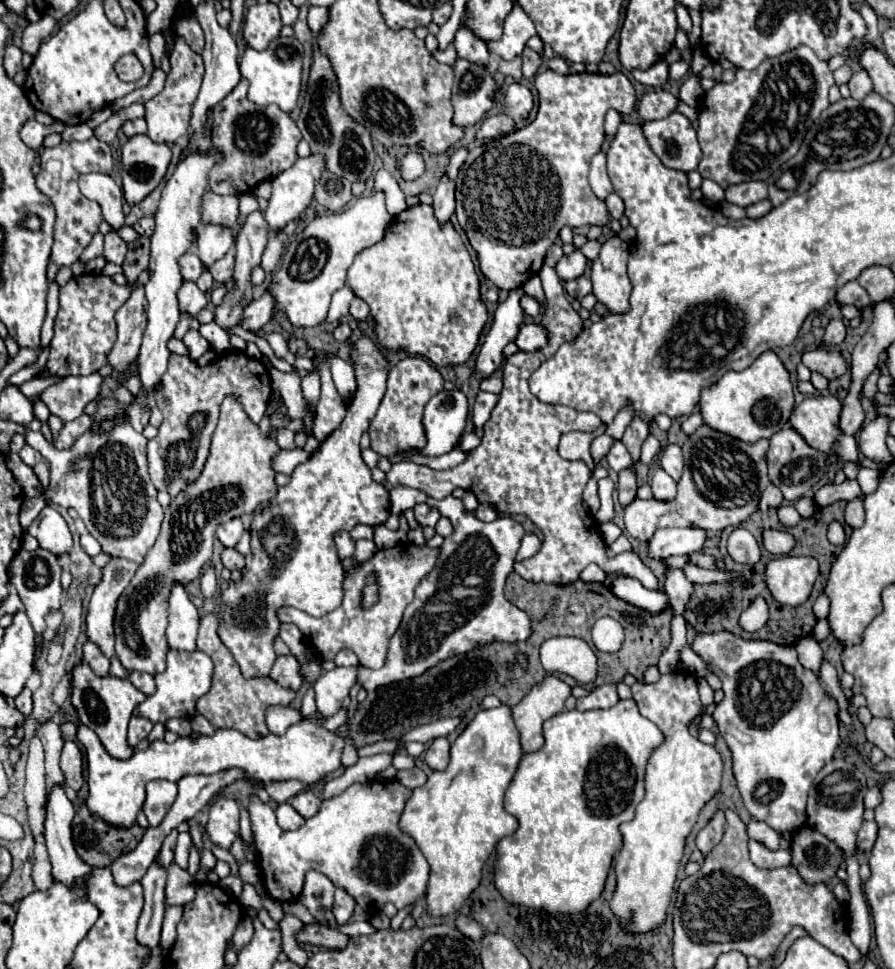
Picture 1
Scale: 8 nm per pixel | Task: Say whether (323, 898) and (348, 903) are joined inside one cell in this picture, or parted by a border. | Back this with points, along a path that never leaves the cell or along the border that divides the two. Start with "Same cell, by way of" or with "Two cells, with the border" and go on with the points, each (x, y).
Two cells, with the border (336, 887), (334, 895), (333, 914), (334, 919), (336, 919), (337, 924), (339, 926)

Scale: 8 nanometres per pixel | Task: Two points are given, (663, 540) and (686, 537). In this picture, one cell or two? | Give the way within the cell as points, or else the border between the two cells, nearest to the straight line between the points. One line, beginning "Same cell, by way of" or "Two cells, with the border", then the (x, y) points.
Same cell, by way of (675, 534)

